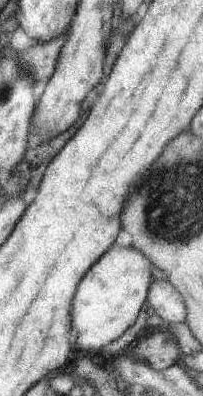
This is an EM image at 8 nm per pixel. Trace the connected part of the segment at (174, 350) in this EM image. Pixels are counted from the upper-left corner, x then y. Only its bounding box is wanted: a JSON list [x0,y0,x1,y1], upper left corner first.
[130,328,181,371]

